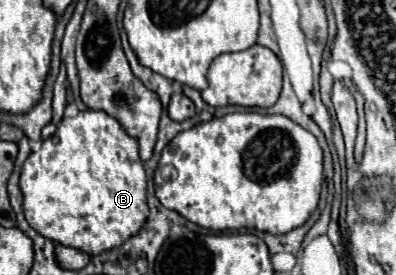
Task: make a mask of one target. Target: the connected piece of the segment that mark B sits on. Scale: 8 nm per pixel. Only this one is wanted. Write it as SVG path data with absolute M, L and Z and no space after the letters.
M84 110L74 118L64 116L58 130L42 140L42 148L26 158L20 172L26 222L40 236L84 250L92 256L120 246L140 230L148 216L147 187L146 172L138 156L138 140L128 136L122 124L102 110Z

